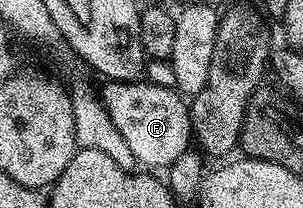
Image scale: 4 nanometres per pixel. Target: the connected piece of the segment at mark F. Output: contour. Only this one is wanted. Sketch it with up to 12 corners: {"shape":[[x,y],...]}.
{"shape":[[107,81],[103,105],[140,166],[192,148],[188,102],[170,84]]}

